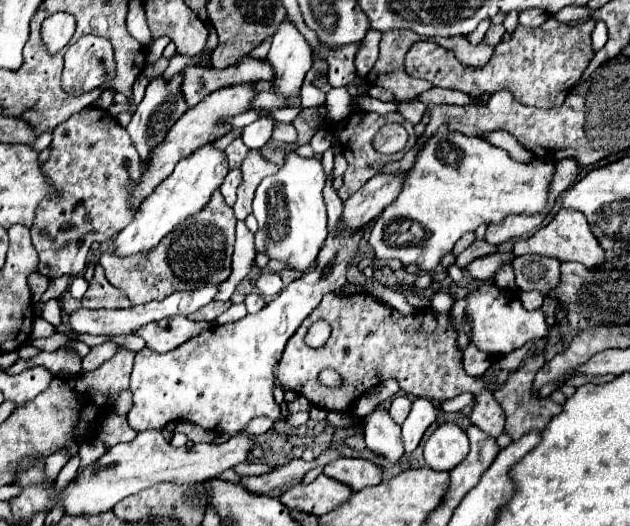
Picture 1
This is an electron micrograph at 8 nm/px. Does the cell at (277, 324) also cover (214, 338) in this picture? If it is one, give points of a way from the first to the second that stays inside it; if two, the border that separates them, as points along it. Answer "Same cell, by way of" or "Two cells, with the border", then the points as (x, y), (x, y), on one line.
Same cell, by way of (239, 338)

